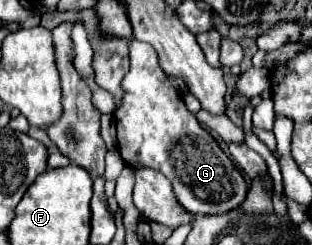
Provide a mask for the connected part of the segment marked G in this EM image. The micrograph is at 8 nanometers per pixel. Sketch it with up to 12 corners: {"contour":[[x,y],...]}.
{"contour":[[137,39],[115,111],[131,167],[163,173],[193,215],[247,183]]}

